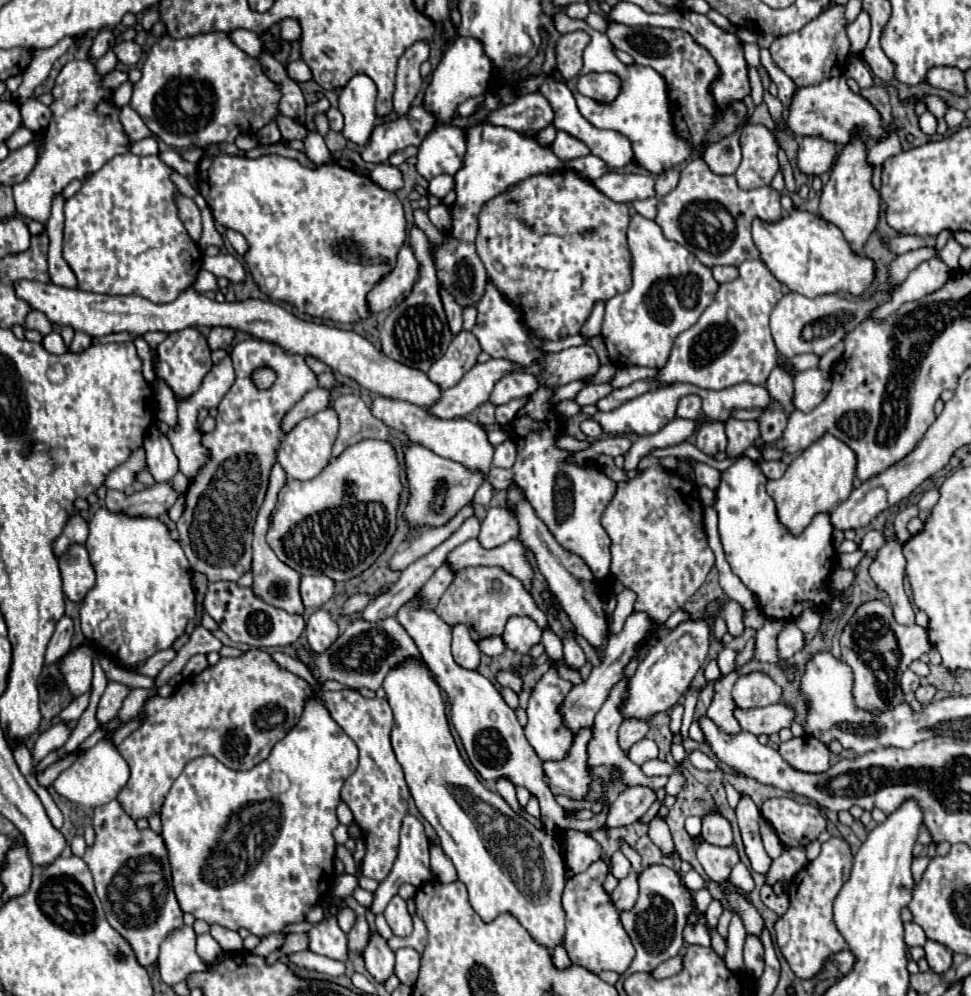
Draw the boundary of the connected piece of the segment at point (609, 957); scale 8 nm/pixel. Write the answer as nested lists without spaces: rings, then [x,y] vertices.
[[[595,861],[587,871],[571,877],[565,885],[563,907],[567,911],[567,933],[565,933],[565,949],[569,953],[571,963],[583,965],[585,969],[599,971],[615,971],[623,973],[631,965],[635,957],[635,949],[629,941],[629,935],[619,923],[619,911],[615,909],[611,897],[603,889],[603,881],[609,869],[603,861]]]

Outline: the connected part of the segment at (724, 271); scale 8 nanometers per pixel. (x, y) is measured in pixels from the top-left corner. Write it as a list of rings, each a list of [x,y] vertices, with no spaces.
[[[713,267],[713,275],[717,283],[727,283],[727,281],[733,281],[739,275],[739,271],[737,267]]]

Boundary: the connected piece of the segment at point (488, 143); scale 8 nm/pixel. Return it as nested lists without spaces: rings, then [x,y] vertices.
[[[487,91],[481,107],[473,113],[473,119],[477,121],[471,127],[465,127],[465,143],[467,143],[467,155],[463,157],[463,167],[455,173],[455,193],[457,199],[449,207],[453,225],[445,233],[443,243],[435,245],[433,257],[435,257],[435,271],[439,287],[447,289],[455,301],[461,307],[477,305],[479,299],[485,295],[487,287],[487,275],[485,267],[475,251],[475,237],[477,237],[477,217],[481,207],[505,191],[507,187],[515,185],[517,181],[523,181],[537,173],[557,173],[561,171],[563,163],[555,157],[555,153],[547,147],[541,147],[535,143],[535,139],[511,131],[507,127],[495,127],[485,121],[489,111],[495,111],[503,107],[503,101],[495,91]]]

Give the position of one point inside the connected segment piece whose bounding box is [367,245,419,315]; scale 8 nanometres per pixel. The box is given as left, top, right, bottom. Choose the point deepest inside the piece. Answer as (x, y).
(393, 288)

